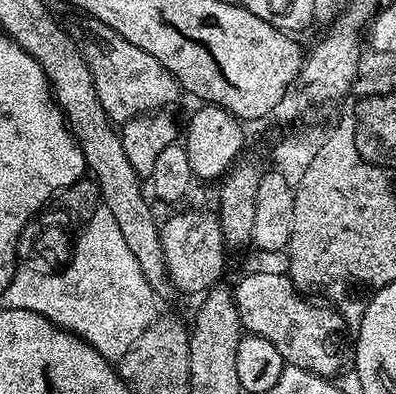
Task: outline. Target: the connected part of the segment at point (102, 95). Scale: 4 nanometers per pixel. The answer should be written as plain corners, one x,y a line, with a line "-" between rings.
92,18
84,21
79,35
79,47
87,66
91,70
91,78
95,78
95,90
99,98
99,106
109,115
114,125
120,126
136,116
147,116
150,112
168,109
168,104
176,102
183,96
183,89
162,64
147,50
139,50
139,46
131,46
127,38
115,34
106,24

